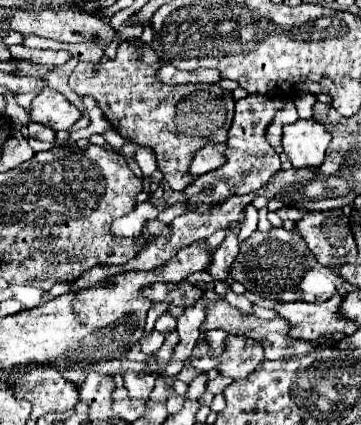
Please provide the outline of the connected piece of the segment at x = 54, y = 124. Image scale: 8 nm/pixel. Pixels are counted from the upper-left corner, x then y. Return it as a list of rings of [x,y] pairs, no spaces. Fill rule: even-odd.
[[[48,89],[32,101],[30,117],[34,123],[42,123],[54,131],[66,131],[82,117],[82,113],[62,93]]]

